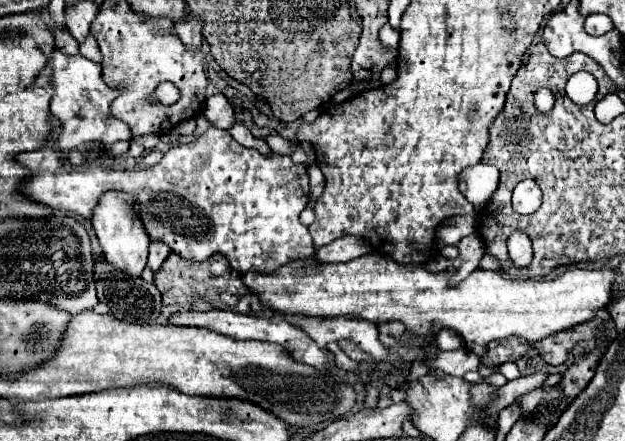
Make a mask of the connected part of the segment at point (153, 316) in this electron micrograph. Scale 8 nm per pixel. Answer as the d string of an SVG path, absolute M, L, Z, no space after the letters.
M103 257L95 261L95 285L97 285L97 297L101 303L107 303L111 313L129 323L155 323L161 315L161 293L153 283L145 283L141 277L123 275L123 271L115 271Z

